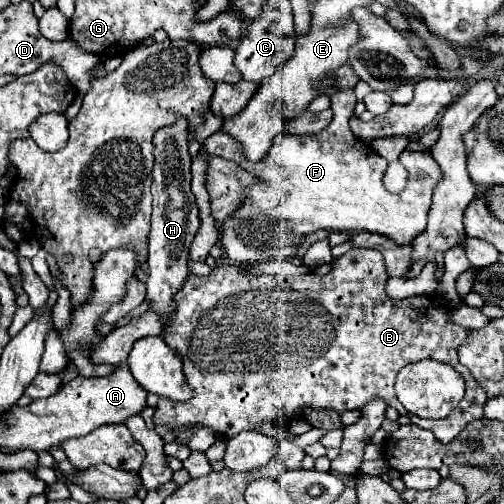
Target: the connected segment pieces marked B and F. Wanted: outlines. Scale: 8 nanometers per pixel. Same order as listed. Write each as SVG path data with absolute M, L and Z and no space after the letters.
M351 249L349 253L333 259L331 263L331 271L323 277L315 275L315 273L303 273L303 275L291 275L291 277L283 277L283 275L249 275L245 271L241 271L239 265L219 265L213 269L211 275L207 277L197 277L197 275L189 275L187 283L183 285L183 289L175 295L175 303L177 303L177 313L175 313L175 319L173 319L173 329L169 329L171 333L165 337L165 341L175 347L179 351L179 355L183 357L183 371L187 373L187 383L193 387L195 395L189 403L171 403L167 399L159 399L159 405L157 405L157 411L155 411L155 423L157 425L167 425L167 427L181 427L181 425L187 425L187 423L203 423L205 427L211 427L213 431L217 431L221 437L235 437L237 433L241 431L255 431L257 425L261 421L275 421L279 417L299 417L303 411L301 407L307 403L307 405L313 405L315 409L335 409L339 413L343 411L349 411L349 409L361 409L363 405L367 405L371 399L379 397L383 399L387 405L395 407L401 415L407 415L405 407L397 401L395 397L395 391L393 391L393 385L395 385L395 377L399 373L399 369L403 369L405 365L409 363L415 363L415 361L421 361L421 359L435 359L435 361L441 361L441 363L447 363L451 365L453 369L457 369L463 379L465 379L465 397L461 399L459 407L447 417L447 419L441 419L441 421L431 421L431 419L419 419L419 417L411 417L411 421L423 429L429 429L433 431L433 435L441 441L441 443L451 443L451 439L455 439L459 435L459 431L471 423L471 421L477 421L483 417L483 403L487 401L487 393L483 391L483 387L479 387L479 383L475 383L473 375L459 363L457 359L457 349L467 341L467 335L471 333L471 329L467 327L459 327L455 323L451 323L451 311L447 311L447 307L443 307L443 299L439 299L439 295L417 295L417 297L407 297L407 299L391 299L387 293L385 293L385 285L387 285L387 271L383 267L383 255L379 255L379 251L371 251L371 249Z
M349 65L339 67L339 75L335 75L335 83L333 83L335 91L331 93L333 121L323 131L319 131L315 135L303 135L303 137L277 135L273 139L271 151L267 151L267 155L259 163L251 163L251 161L243 159L243 147L239 147L239 143L235 143L235 139L231 139L231 135L227 135L225 131L217 131L205 139L207 153L223 157L223 159L231 159L233 163L237 163L241 169L249 171L255 177L255 183L245 189L245 199L239 205L239 209L233 211L229 219L219 223L219 231L221 231L219 243L231 261L237 261L243 265L273 261L273 259L277 259L277 253L281 249L293 247L293 241L297 241L297 245L299 245L301 239L297 239L297 237L309 235L319 229L325 229L325 231L371 231L371 233L385 235L399 245L411 243L415 239L415 235L421 233L421 229L427 223L427 211L431 205L433 187L437 185L437 181L441 177L441 169L429 153L405 149L399 155L399 159L405 165L405 169L409 171L407 187L397 195L389 193L383 187L387 159L383 159L377 153L367 155L365 143L361 139L357 139L353 135L353 131L349 129L349 119L355 109L357 81L359 81L359 77L355 75L355 71L351 71Z

